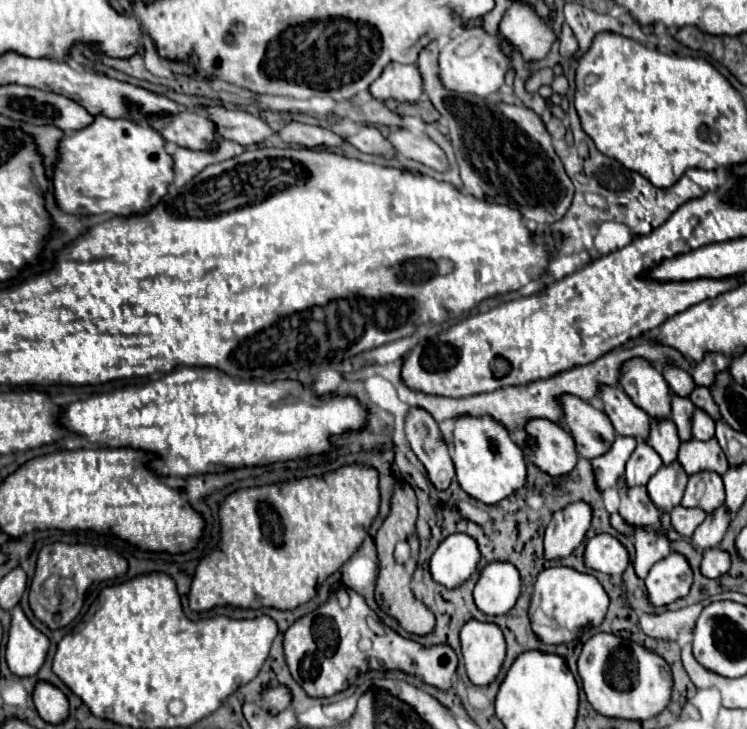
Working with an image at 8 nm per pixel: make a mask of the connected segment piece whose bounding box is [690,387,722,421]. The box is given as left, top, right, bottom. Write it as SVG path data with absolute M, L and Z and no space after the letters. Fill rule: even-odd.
M696 387L696 389L692 391L692 395L690 395L690 401L694 403L694 407L706 411L714 421L720 421L720 419L722 419L720 409L718 409L718 405L714 403L714 399L712 399L712 395L710 395L710 389L706 389L706 387Z

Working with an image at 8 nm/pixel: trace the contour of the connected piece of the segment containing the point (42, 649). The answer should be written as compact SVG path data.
M20 607L12 609L12 627L6 643L5 659L10 671L18 677L32 677L44 665L50 641L42 635L22 613Z

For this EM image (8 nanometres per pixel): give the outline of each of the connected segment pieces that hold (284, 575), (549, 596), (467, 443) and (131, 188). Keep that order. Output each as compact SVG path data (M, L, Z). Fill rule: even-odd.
M360 465L340 467L326 477L306 477L284 485L254 487L228 495L220 509L222 539L218 549L204 557L196 569L190 589L190 609L194 613L206 613L214 607L228 605L234 609L272 607L278 611L292 611L312 601L318 587L358 551L378 509L378 473Z
M550 567L540 571L530 603L530 621L534 635L548 645L576 641L586 627L598 627L608 609L608 595L596 577L568 567Z
M460 417L454 427L452 445L456 479L472 499L484 505L496 505L526 487L524 451L510 439L506 427L492 417ZM492 447L496 447L496 451L492 451Z
M96 115L92 125L80 129L80 131L74 131L70 133L68 137L62 139L60 143L60 161L56 165L56 173L54 173L54 195L56 195L56 201L58 205L66 211L66 213L78 213L78 215L102 215L102 213L114 213L114 215L138 215L138 213L146 213L150 211L168 191L168 185L174 181L174 159L170 153L166 153L164 149L164 137L154 131L152 127L148 125L142 125L142 123L132 123L130 119L110 119L110 117L104 117L104 115Z

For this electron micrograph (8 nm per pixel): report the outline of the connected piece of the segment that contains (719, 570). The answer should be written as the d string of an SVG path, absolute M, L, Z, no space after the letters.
M718 547L704 551L704 559L700 565L700 571L704 577L720 579L724 573L728 573L728 569L730 569L730 557L726 551L722 551Z

